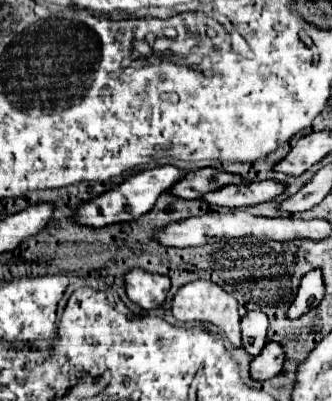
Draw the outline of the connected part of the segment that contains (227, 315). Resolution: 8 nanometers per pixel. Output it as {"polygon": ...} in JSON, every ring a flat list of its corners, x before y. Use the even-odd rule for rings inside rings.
{"polygon":[[197,279,197,281,191,281,187,285,183,285,177,295,173,297,173,315,177,321,209,321,217,327,221,327,225,331,225,335,229,335,229,341,235,345,235,347,241,347,241,331,239,331,239,313,237,313,237,299,223,291,217,283,213,281,205,281,205,279]]}

